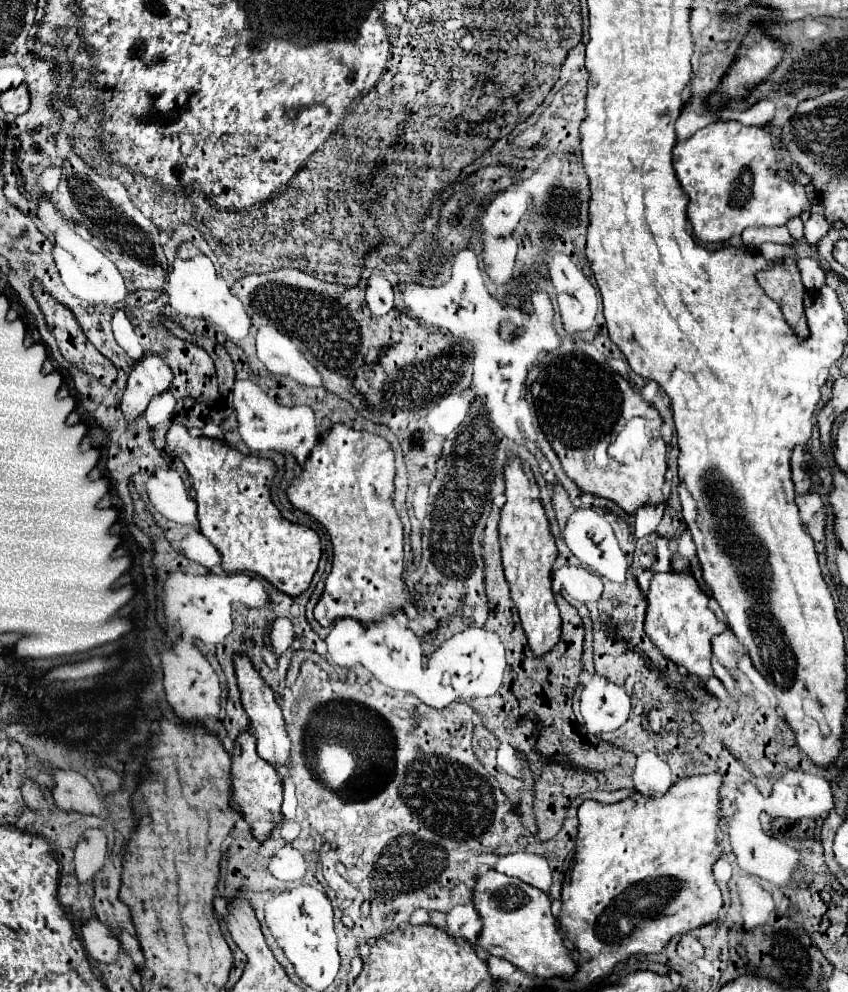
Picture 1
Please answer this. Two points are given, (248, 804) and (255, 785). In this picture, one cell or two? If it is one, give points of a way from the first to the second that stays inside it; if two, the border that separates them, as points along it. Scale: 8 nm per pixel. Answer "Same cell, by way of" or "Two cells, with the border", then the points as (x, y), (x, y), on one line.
Same cell, by way of (257, 796)

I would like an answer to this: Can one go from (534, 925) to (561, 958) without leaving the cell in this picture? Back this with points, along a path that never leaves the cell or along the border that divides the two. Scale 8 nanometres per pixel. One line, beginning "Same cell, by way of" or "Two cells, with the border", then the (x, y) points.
Same cell, by way of (555, 963)

